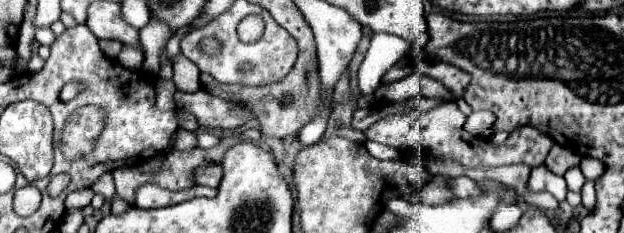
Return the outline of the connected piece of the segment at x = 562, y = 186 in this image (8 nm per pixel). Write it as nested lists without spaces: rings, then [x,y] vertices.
[[[545,164],[537,166],[537,168],[531,168],[529,172],[529,178],[527,178],[527,188],[531,188],[531,192],[551,192],[559,202],[565,200],[567,196],[567,184],[565,184],[565,178],[549,172],[545,168]]]

